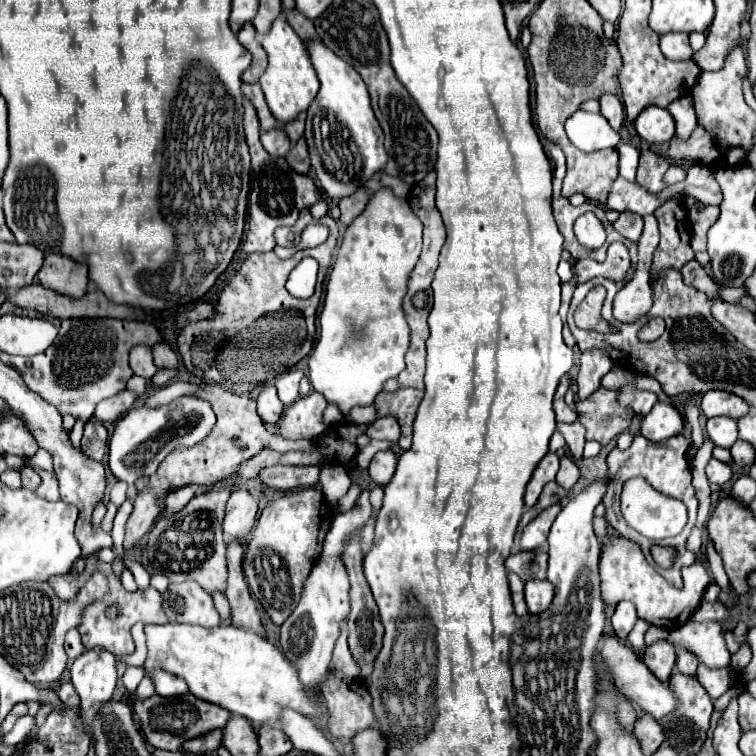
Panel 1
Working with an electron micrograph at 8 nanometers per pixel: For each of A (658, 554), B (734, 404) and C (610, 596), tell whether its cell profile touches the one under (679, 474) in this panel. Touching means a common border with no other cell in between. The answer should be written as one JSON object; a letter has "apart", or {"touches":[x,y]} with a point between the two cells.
{"A":{"touches":[650,553]},"B":"apart","C":{"touches":[635,543]}}

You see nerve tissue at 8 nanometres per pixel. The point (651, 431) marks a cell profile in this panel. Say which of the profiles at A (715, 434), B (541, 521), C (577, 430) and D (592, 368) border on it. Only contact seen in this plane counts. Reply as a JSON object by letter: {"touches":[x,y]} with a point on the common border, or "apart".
{"A":"apart","B":"apart","C":"apart","D":"apart"}

